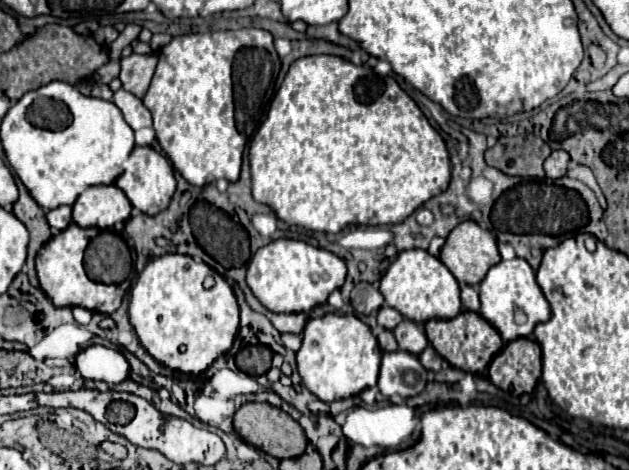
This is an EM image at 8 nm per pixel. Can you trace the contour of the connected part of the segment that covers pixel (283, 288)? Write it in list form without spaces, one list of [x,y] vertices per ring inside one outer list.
[[[276,239],[258,249],[248,265],[246,283],[254,297],[276,313],[302,313],[326,303],[328,295],[346,281],[346,263],[330,251],[312,247],[304,241]]]

